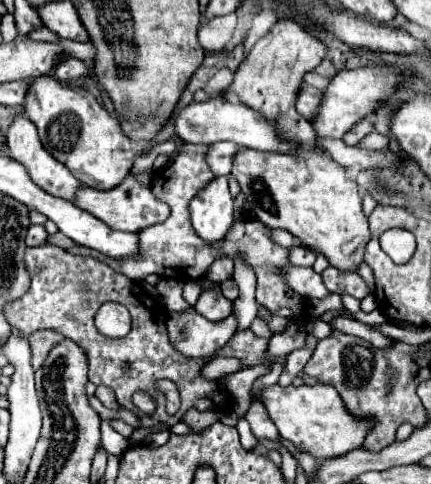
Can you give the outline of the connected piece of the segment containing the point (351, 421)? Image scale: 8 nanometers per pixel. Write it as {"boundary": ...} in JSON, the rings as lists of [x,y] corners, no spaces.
{"boundary":[[[317,384],[317,386],[269,386],[261,394],[261,402],[265,404],[271,420],[275,422],[279,434],[291,440],[299,450],[309,452],[317,460],[335,458],[359,448],[365,442],[365,436],[375,426],[373,418],[353,416],[343,404],[339,392],[333,386]]]}

